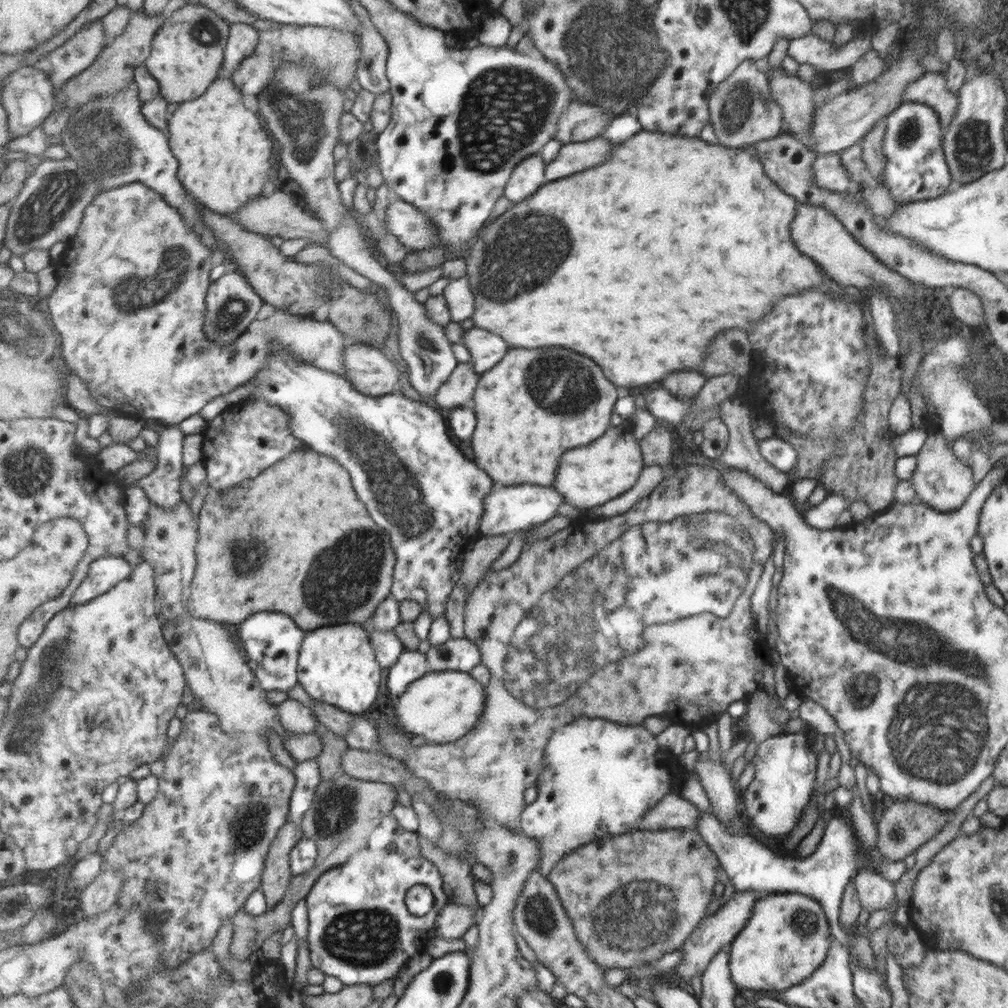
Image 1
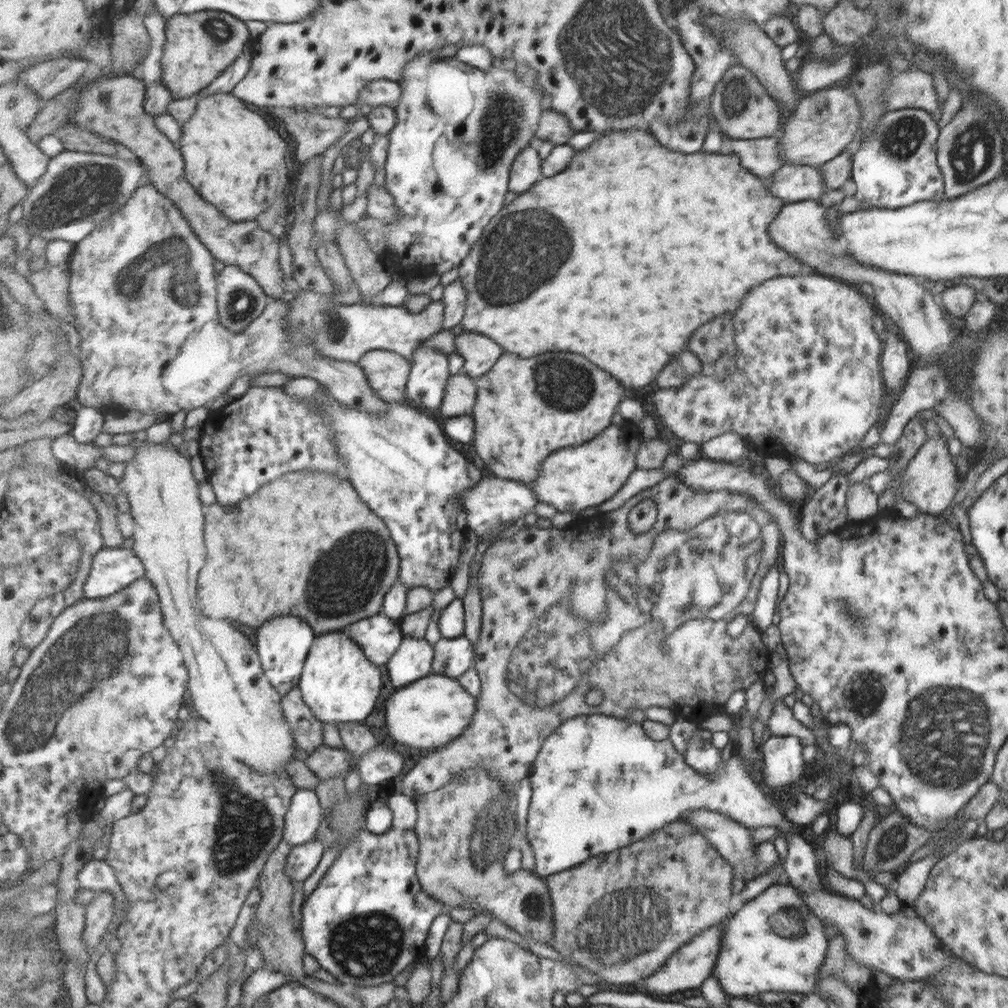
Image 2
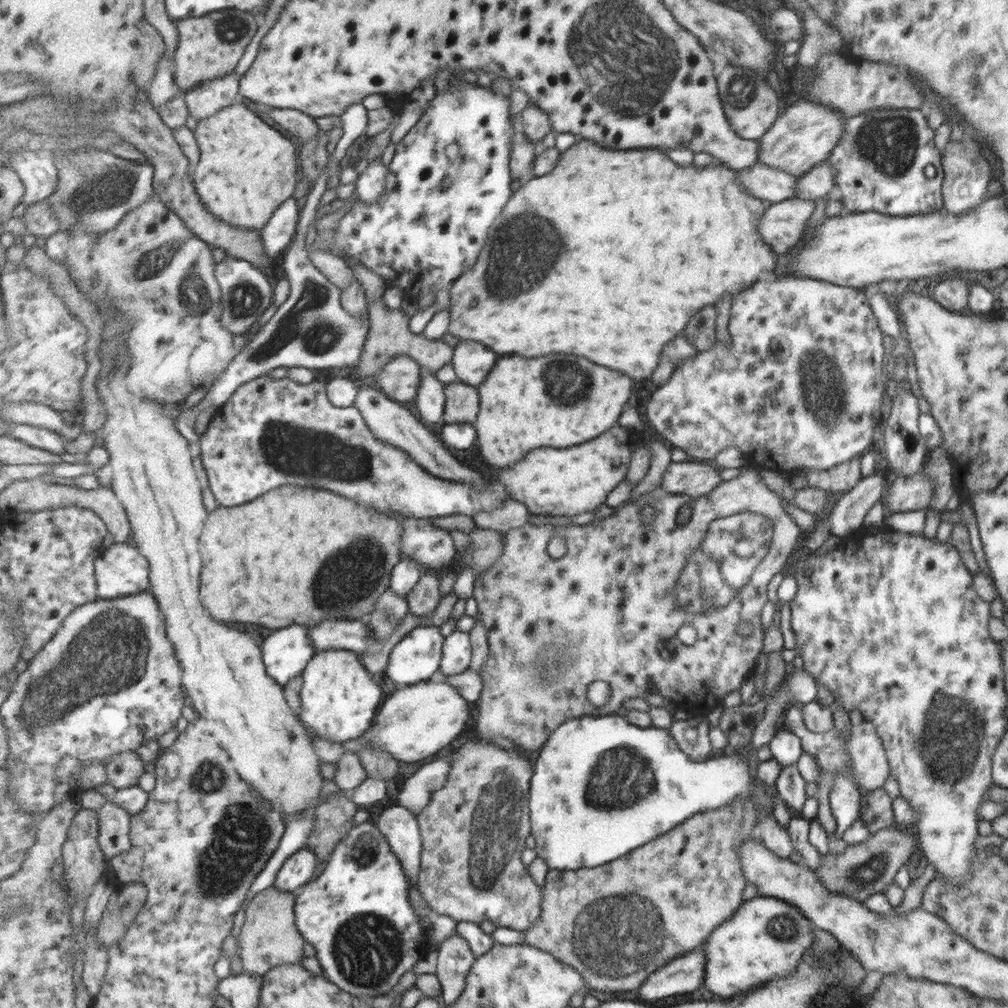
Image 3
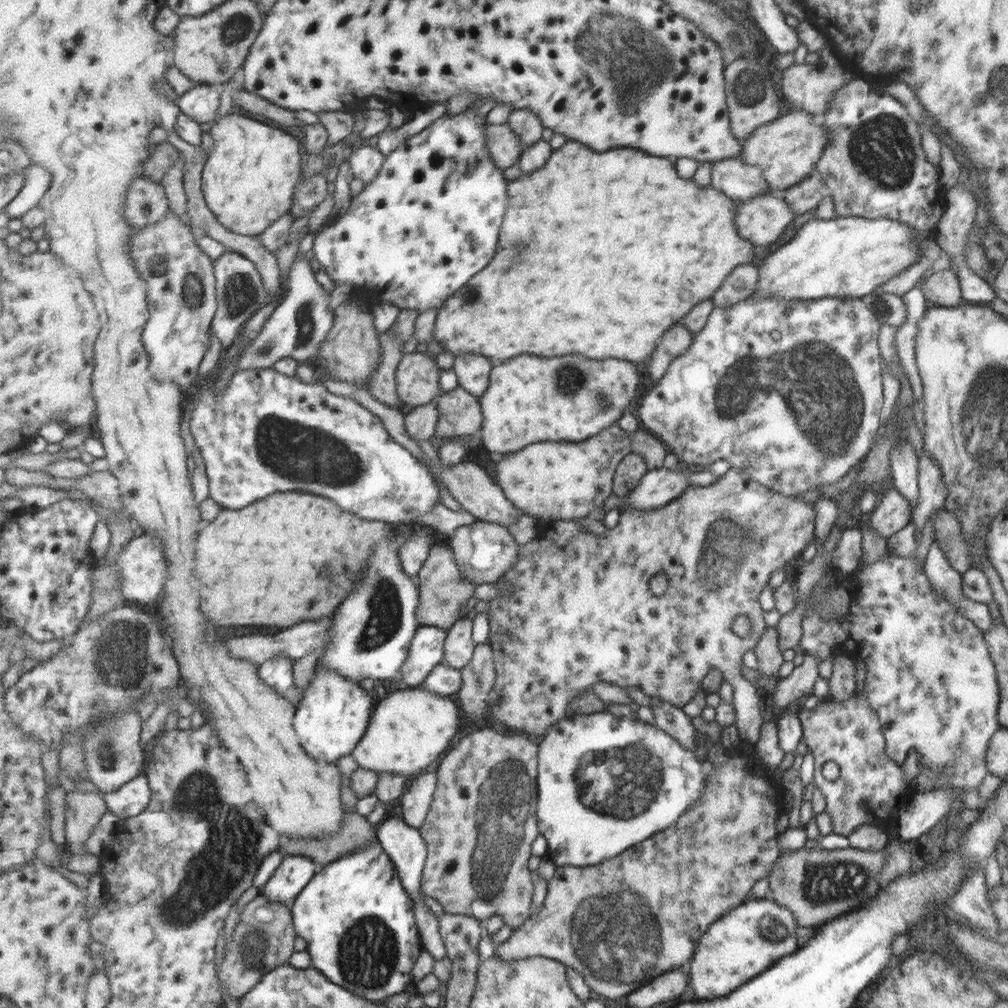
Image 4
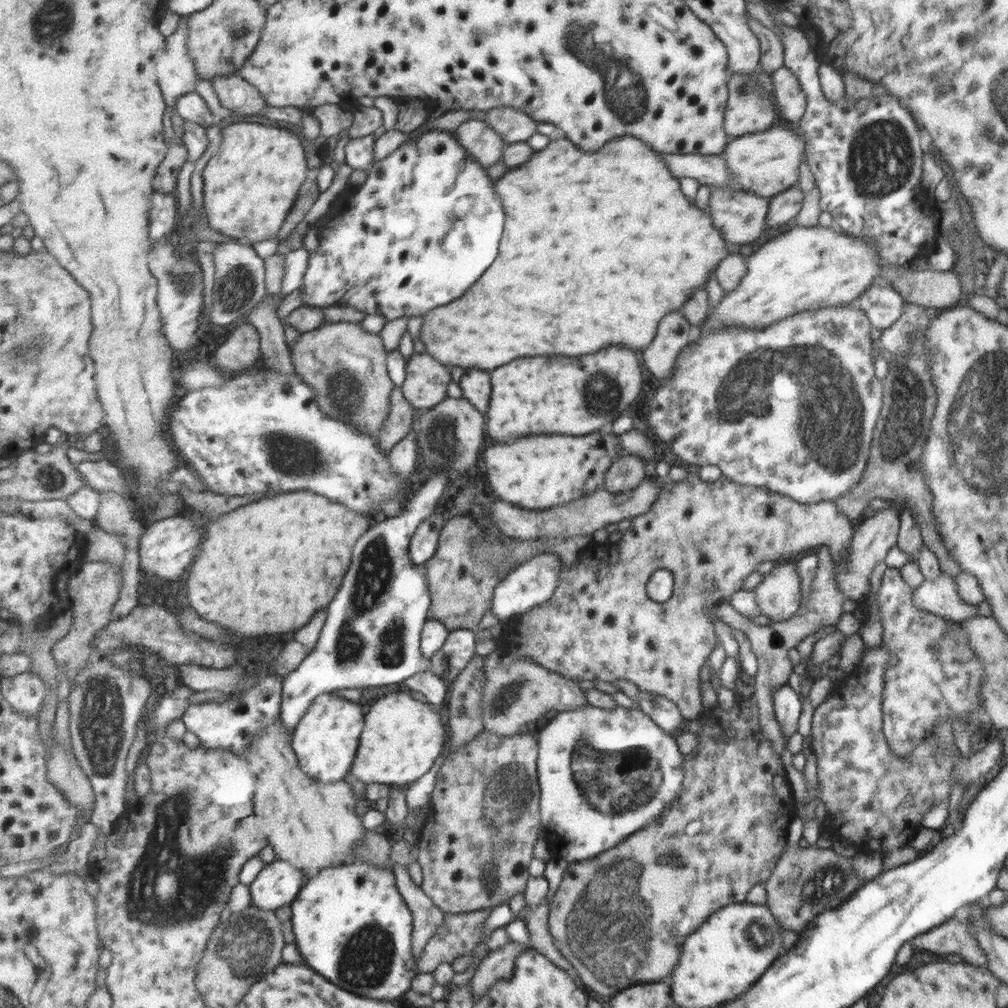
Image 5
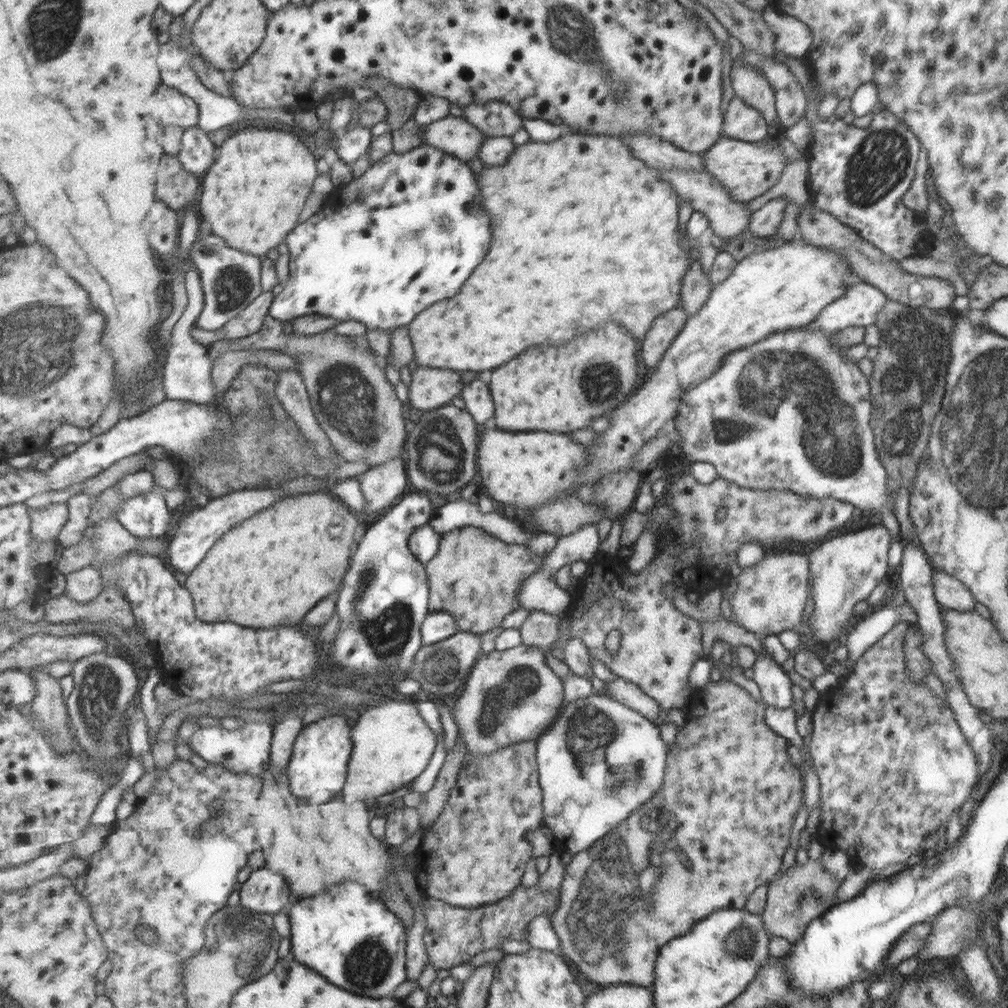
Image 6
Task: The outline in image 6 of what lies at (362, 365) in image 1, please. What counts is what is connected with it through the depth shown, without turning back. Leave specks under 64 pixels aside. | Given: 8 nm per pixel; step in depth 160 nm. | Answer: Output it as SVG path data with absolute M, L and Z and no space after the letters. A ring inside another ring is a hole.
M418 365L411 372L409 401L415 411L432 411L451 403L464 386L460 371Z

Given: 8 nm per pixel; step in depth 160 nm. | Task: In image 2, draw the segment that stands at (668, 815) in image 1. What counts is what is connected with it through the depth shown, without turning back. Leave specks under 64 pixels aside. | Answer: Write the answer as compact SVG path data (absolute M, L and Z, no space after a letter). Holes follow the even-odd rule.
M695 809L684 812L678 819L688 822L695 830L705 835L722 857L740 872L743 880L748 882L763 875L756 872L756 858L752 838L748 829L729 817L710 810Z

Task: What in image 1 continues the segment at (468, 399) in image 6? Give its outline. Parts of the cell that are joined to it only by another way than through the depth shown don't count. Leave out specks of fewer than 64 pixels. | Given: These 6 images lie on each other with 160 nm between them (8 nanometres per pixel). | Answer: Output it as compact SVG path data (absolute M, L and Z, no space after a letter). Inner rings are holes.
M475 326L466 331L463 342L471 351L471 364L481 375L497 366L511 349L511 345L502 336Z

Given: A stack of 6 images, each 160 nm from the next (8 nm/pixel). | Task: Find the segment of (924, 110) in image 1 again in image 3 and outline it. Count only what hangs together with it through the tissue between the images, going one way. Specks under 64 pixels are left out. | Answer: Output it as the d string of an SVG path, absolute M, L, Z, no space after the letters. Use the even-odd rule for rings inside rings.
M919 109L868 110L857 116L844 117L844 129L838 145L831 151L825 164L835 170L835 185L841 193L843 212L878 212L895 217L939 211L941 208L941 166L939 152L933 146L933 130L927 128Z

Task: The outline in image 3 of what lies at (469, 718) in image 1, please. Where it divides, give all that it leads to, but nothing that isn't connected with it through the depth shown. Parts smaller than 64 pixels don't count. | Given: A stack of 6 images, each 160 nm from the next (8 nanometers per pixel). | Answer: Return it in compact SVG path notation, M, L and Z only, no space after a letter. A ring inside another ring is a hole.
M441 676L407 686L389 696L380 706L375 724L359 738L344 742L345 751L357 753L367 745L373 745L391 753L397 760L406 763L425 762L435 758L443 748L451 746L465 730L469 720L469 701L463 698L456 686Z

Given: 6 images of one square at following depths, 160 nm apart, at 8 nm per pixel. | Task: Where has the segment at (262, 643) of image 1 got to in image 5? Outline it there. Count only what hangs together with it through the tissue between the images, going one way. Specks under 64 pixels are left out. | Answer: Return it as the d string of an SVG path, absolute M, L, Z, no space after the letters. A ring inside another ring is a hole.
M262 675L257 684L223 703L201 703L191 705L183 716L188 730L199 738L205 748L227 749L240 757L250 745L252 738L266 726L280 718L284 693L284 679L279 676Z

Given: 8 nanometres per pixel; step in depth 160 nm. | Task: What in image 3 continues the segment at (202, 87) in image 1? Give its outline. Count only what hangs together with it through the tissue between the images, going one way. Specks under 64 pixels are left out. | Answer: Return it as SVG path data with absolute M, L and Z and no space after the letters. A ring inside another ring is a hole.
M237 8L224 9L201 18L175 21L179 32L179 45L175 52L175 81L177 87L187 94L198 85L212 79L227 77L245 54L245 48L255 38L263 18Z

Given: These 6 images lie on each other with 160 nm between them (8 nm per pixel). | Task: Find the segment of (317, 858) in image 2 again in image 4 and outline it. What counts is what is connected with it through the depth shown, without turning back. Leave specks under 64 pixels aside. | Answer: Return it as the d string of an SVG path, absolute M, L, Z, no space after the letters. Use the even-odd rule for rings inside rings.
M305 855L286 856L259 894L268 896L269 900L292 905L299 893L310 884L318 869L315 859Z

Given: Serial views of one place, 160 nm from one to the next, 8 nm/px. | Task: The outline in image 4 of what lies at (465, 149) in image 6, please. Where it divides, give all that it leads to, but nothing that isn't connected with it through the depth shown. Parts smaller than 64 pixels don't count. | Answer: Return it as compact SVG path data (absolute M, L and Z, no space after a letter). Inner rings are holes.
M509 123L488 124L486 137L491 159L498 167L505 169L520 162L519 159L521 159L525 146Z

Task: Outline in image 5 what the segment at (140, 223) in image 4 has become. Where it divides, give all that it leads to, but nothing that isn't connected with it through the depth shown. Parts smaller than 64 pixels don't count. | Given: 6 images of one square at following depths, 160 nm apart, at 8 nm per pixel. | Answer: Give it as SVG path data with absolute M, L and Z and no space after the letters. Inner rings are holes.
M155 191L150 210L150 237L153 242L173 237L171 230L177 222L177 198L173 194Z

